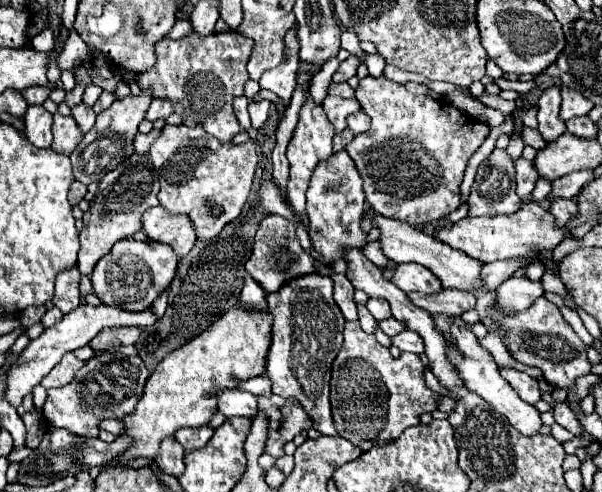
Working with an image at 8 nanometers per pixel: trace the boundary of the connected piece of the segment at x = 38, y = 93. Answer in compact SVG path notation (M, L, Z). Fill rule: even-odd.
M28 87L22 91L28 105L42 105L50 97L50 87Z

